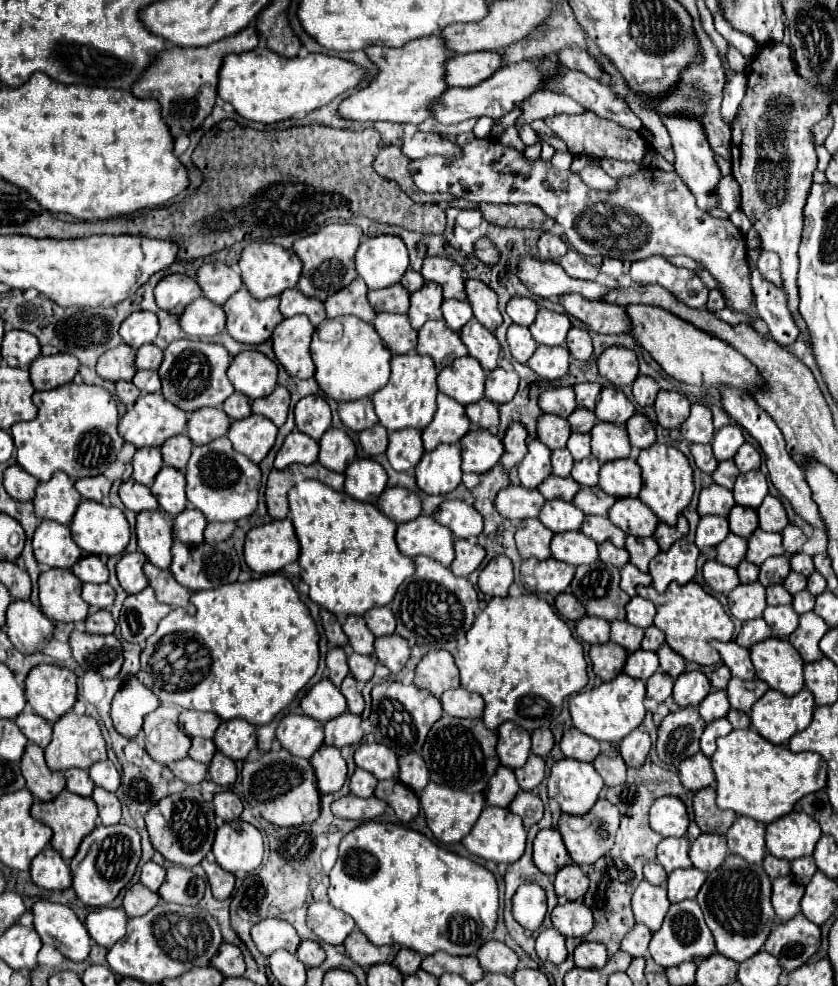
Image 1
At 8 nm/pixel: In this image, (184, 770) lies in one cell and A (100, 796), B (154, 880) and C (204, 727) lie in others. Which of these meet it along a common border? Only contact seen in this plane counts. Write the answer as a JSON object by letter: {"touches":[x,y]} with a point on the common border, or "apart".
{"A":"apart","B":"apart","C":"apart"}

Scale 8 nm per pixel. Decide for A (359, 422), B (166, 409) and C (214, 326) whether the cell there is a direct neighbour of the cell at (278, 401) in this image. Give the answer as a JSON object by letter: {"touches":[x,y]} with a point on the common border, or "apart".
{"A":"apart","B":"apart","C":"apart"}

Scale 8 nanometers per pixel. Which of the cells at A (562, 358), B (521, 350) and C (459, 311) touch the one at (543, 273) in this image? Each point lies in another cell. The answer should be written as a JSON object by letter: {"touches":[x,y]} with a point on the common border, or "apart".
{"A":"apart","B":"apart","C":"apart"}

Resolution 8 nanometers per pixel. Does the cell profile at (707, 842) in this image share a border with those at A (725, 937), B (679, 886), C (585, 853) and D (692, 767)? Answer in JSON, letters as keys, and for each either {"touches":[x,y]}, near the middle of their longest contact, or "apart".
{"A":{"touches":[719,865]},"B":{"touches":[699,869]},"C":"apart","D":"apart"}

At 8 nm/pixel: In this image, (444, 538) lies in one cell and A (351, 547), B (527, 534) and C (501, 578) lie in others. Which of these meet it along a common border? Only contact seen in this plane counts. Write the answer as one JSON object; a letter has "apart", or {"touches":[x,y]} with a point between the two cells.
{"A":{"touches":[397,545]},"B":"apart","C":"apart"}

